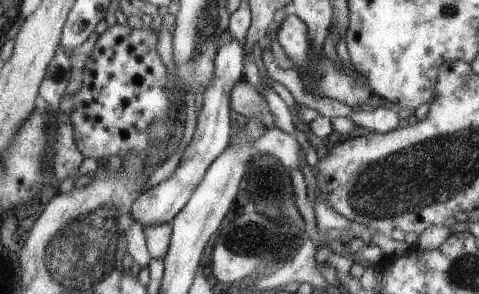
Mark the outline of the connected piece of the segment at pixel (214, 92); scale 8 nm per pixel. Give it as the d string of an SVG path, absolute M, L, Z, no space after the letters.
M233 37L230 43L226 43L215 53L214 76L211 77L211 83L203 89L203 104L197 111L195 130L189 145L182 153L176 171L165 181L139 195L130 204L129 216L136 223L140 223L142 228L170 223L188 201L194 188L202 181L208 164L227 147L230 120L233 117L230 111L229 96L233 85L242 78L242 47Z

